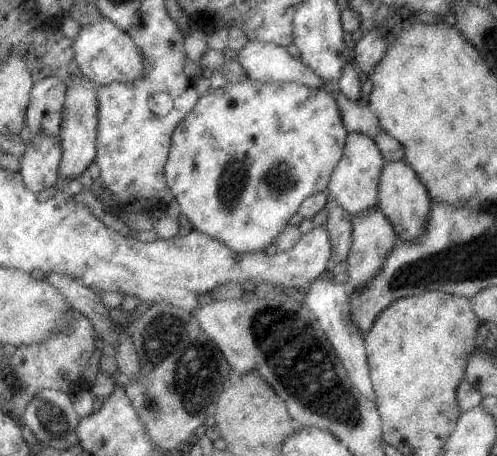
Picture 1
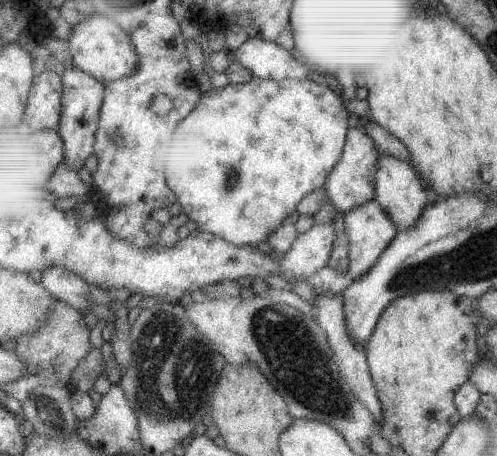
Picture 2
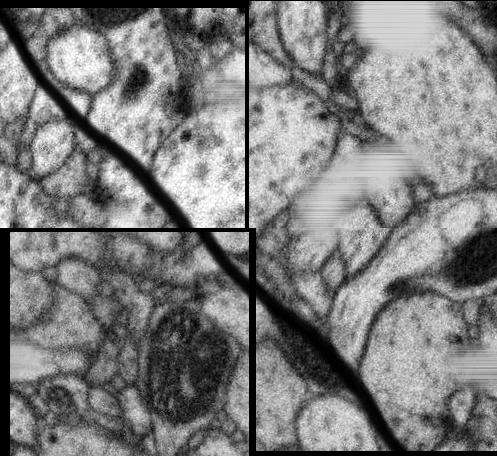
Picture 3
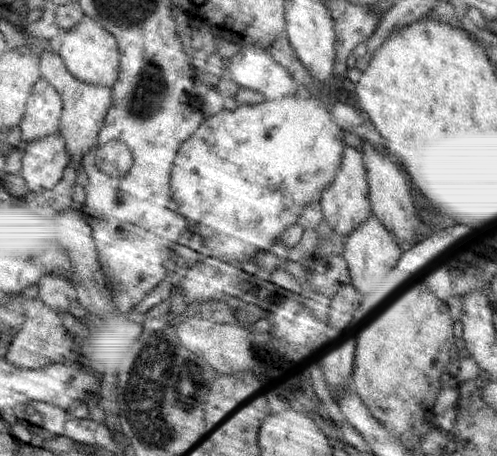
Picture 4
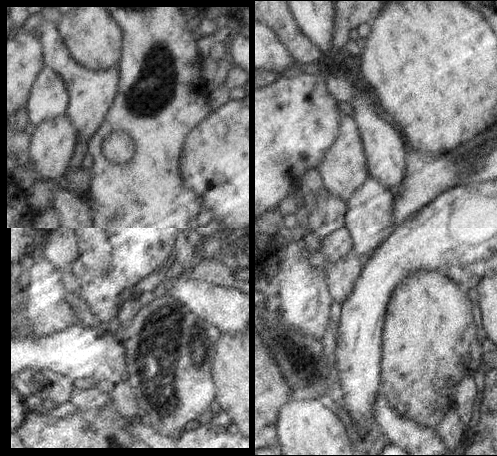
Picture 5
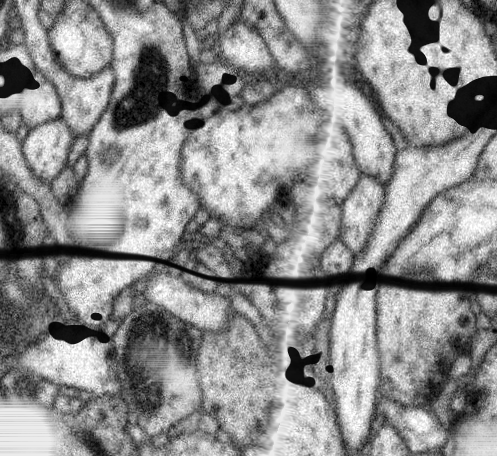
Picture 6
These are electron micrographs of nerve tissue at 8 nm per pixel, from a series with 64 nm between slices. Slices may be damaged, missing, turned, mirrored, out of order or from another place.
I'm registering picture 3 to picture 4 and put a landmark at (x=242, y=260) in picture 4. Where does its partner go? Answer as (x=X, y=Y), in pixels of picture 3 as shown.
(x=235, y=248)

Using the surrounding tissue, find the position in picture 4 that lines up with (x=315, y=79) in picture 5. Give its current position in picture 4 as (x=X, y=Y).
(x=311, y=102)

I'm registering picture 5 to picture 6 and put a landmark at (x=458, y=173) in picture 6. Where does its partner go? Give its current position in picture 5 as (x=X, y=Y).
(x=463, y=174)

